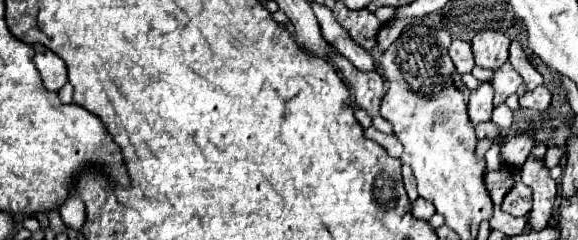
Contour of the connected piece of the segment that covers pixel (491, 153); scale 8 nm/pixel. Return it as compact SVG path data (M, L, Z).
M492 145L485 154L486 168L490 171L497 171L500 168L500 146Z

